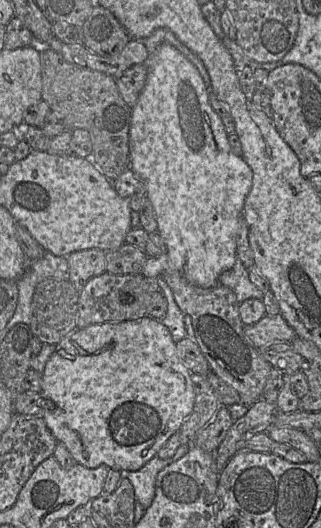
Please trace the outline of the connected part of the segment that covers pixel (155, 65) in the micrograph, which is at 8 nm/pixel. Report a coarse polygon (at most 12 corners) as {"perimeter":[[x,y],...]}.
{"perimeter":[[143,64],[130,169],[166,253],[210,288],[237,259],[253,172],[194,64]]}

